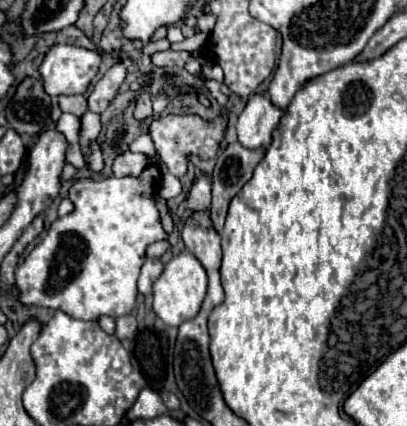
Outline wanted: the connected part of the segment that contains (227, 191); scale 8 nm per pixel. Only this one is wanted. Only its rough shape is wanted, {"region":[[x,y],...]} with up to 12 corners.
{"region":[[230,143],[212,173],[210,215],[224,229],[232,197],[252,179],[264,147]]}

